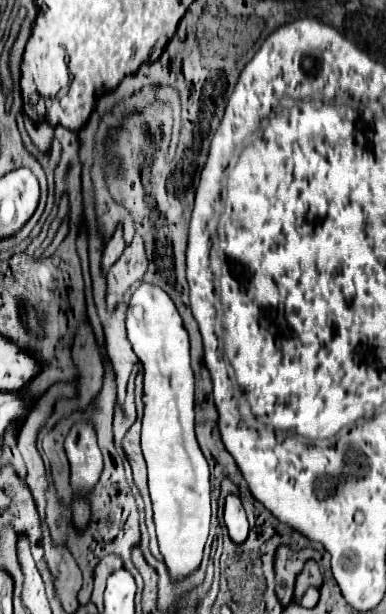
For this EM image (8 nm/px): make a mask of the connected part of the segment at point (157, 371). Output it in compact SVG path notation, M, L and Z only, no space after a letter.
M141 284L127 308L127 334L145 368L145 414L141 448L149 470L149 492L159 548L171 576L187 576L201 564L209 534L209 466L195 440L195 378L189 364L189 336L171 298L153 284Z

